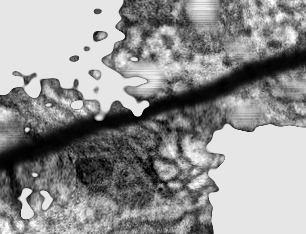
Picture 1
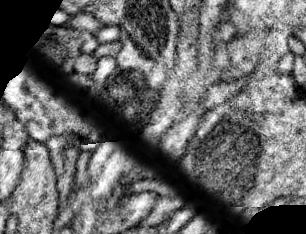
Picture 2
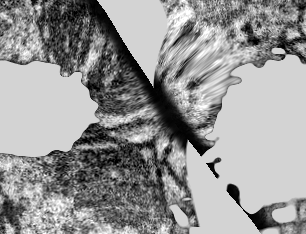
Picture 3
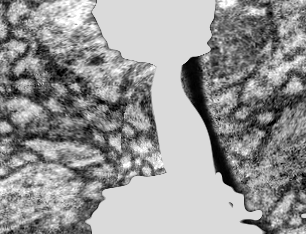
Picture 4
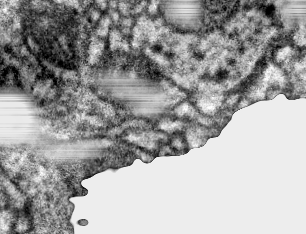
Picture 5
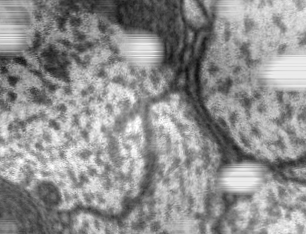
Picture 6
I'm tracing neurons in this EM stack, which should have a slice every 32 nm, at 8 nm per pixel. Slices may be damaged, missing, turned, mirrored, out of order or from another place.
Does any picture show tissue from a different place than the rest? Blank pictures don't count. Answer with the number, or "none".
6

